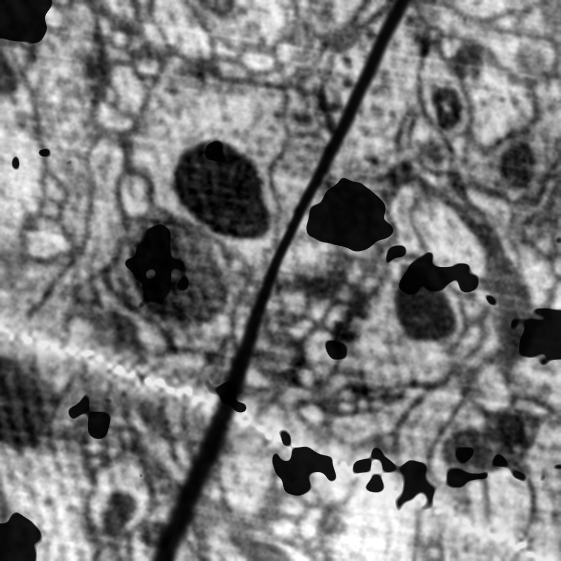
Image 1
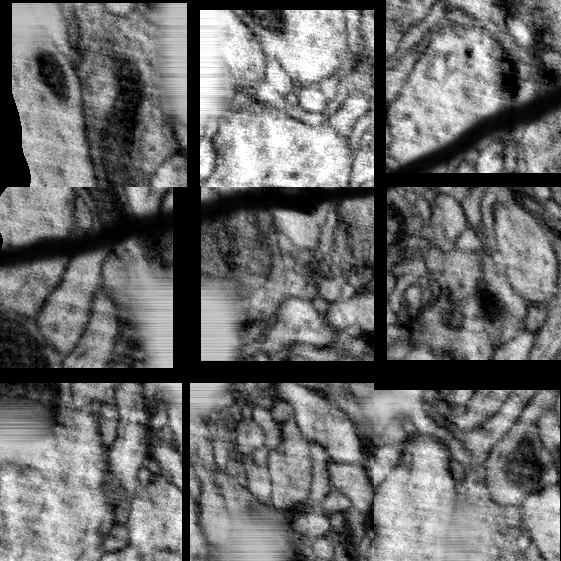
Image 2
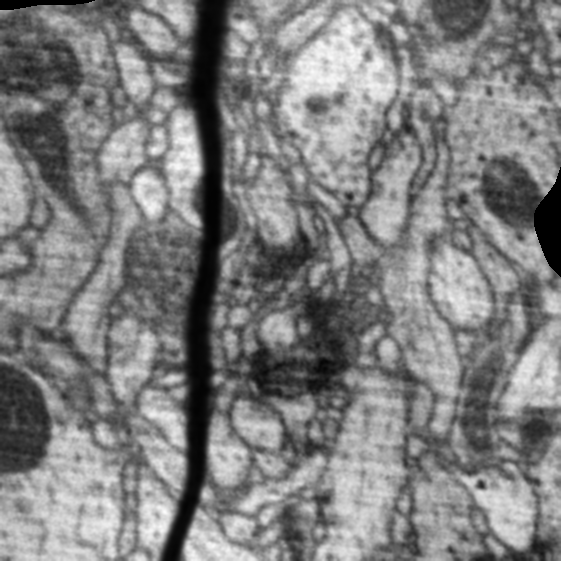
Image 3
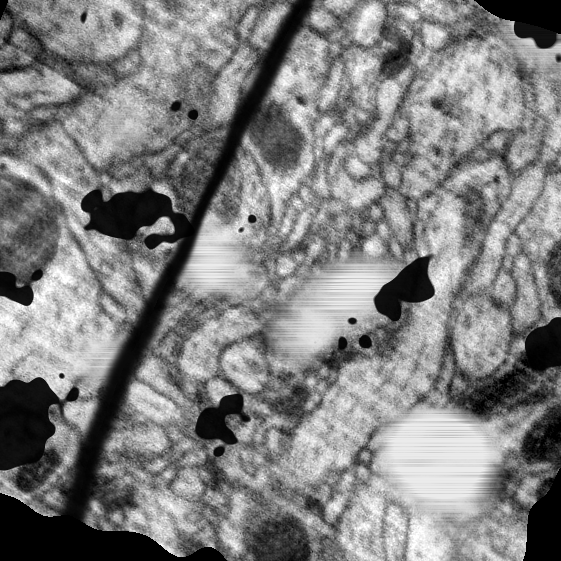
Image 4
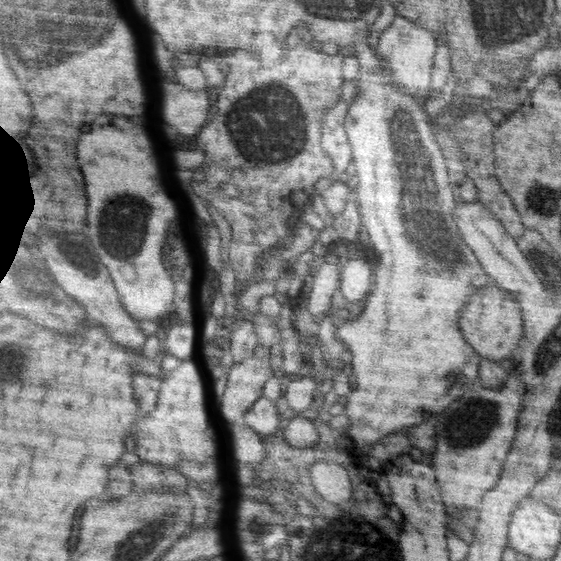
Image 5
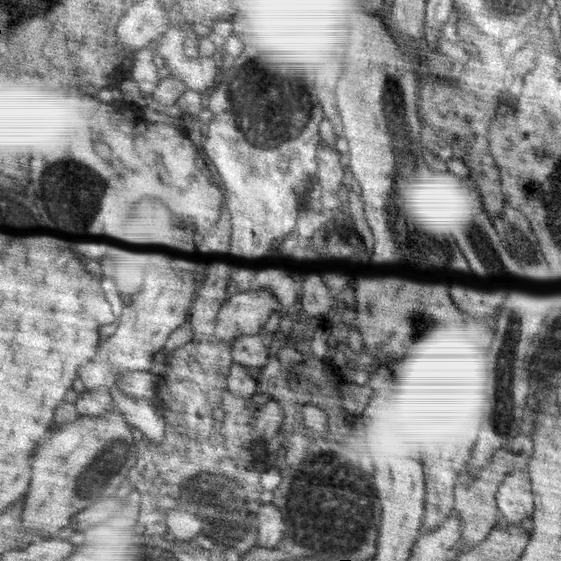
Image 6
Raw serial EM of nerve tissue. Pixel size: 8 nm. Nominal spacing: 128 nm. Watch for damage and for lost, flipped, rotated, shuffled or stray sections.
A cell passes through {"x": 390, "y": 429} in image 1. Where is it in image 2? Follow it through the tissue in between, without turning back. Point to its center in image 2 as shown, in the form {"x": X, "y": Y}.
{"x": 386, "y": 457}

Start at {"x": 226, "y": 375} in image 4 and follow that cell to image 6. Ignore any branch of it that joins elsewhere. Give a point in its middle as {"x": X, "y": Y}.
{"x": 250, "y": 351}

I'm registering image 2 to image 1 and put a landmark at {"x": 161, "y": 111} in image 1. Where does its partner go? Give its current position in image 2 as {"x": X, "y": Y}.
{"x": 225, "y": 155}

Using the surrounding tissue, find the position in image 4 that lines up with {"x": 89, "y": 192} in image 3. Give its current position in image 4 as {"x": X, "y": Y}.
{"x": 194, "y": 74}

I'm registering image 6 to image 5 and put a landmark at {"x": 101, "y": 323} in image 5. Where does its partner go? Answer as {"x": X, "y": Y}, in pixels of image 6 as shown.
{"x": 52, "y": 265}

